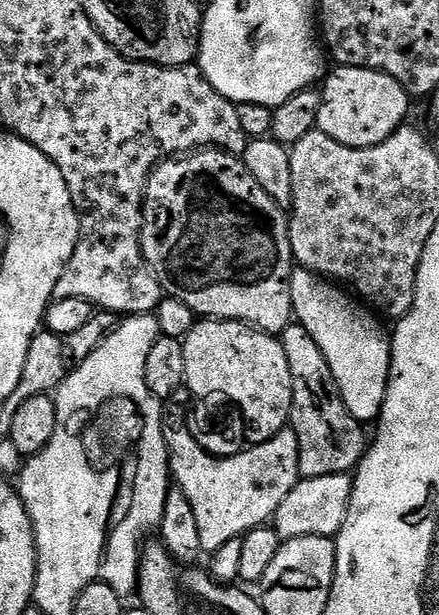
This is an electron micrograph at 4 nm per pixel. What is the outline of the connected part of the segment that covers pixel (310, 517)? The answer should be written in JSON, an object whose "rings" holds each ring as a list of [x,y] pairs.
{"rings":[[[328,474],[324,478],[302,478],[298,485],[288,490],[288,498],[280,502],[274,512],[272,526],[284,542],[292,538],[309,536],[337,537],[344,526],[352,498],[354,481],[347,474]]]}

